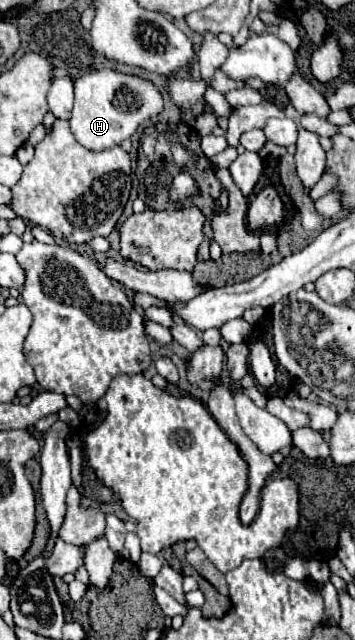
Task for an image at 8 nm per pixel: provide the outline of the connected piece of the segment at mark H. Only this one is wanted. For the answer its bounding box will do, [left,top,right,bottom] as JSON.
[69,70,163,150]

